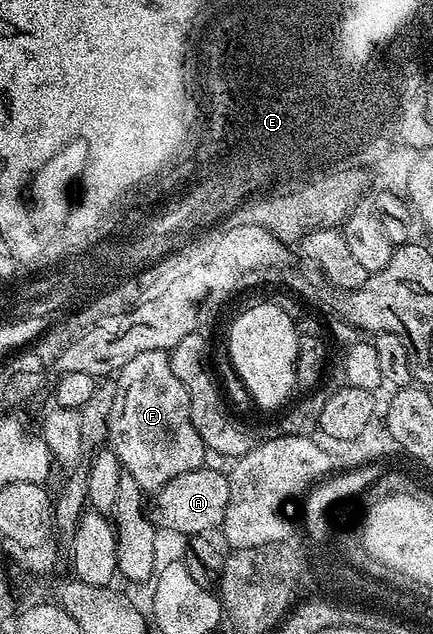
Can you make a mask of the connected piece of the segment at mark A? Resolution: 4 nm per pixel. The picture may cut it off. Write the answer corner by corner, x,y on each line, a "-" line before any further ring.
205,465
182,473
174,477
166,486
155,492
156,517
155,522
161,527
169,527
172,531
177,531
180,535
193,537
211,533
216,527
219,528
224,522
226,505
230,499
230,489
228,488
227,474
222,470
211,471
211,466

